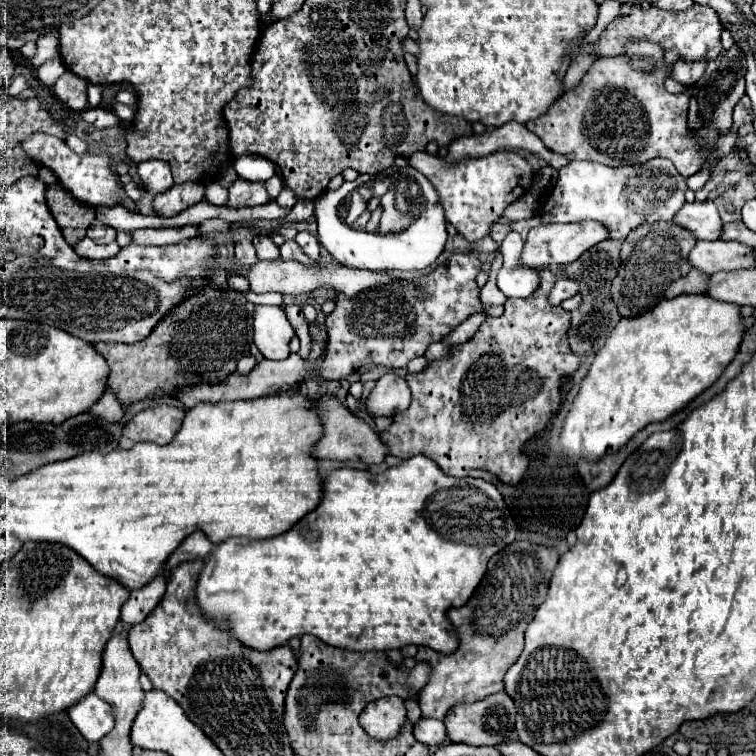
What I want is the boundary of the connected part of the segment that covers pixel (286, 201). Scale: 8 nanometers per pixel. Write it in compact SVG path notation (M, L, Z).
M284 187L283 190L278 195L278 197L275 199L275 201L280 206L289 209L293 208L297 200L298 198L296 197L296 195L287 187Z

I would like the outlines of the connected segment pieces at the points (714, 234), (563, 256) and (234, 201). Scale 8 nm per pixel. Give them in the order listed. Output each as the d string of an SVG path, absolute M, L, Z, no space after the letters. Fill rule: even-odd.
M713 202L685 204L673 222L687 226L687 230L691 230L699 240L719 240L723 232L723 222Z
M577 222L577 224L541 224L531 228L529 238L523 250L523 264L533 268L547 268L547 266L561 266L575 262L583 252L591 246L609 238L609 230L601 222Z
M237 178L229 186L229 204L231 208L243 208L243 206L259 206L267 204L271 198L265 190L263 182L247 182L243 178Z

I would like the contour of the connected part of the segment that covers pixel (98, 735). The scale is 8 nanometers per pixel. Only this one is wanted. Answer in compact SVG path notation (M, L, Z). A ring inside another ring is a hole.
M93 692L69 708L69 718L87 742L99 742L109 730L113 730L111 706Z

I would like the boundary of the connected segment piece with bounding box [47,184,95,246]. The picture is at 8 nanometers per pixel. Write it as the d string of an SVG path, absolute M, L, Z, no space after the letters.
M53 184L47 188L47 204L65 240L71 246L85 238L87 228L95 222L95 208L73 198L61 184Z

